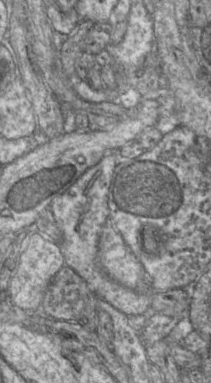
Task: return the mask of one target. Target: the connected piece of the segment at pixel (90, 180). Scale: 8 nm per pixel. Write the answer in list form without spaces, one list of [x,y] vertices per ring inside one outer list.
[[[109,152],[94,167],[87,169],[80,178],[49,205],[61,230],[59,244],[65,265],[74,270],[99,298],[127,316],[151,313],[150,294],[129,289],[107,276],[98,259],[99,239],[102,228],[109,218],[108,195],[115,167],[120,162],[118,152]]]

